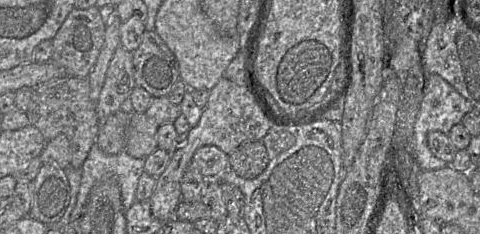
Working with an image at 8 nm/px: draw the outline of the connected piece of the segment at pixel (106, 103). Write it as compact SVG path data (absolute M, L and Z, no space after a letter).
M120 45L109 63L97 102L99 128L111 114L120 110L122 103L130 96L135 86L133 52Z

